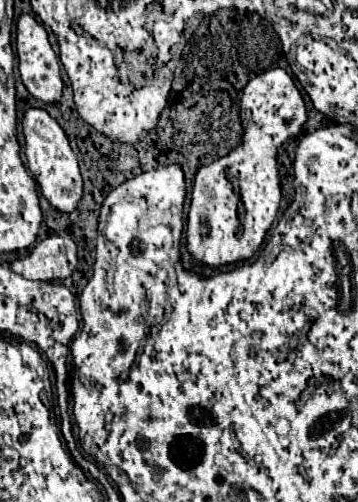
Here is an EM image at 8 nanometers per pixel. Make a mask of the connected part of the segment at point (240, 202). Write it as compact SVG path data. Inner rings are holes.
M269 69L247 83L241 95L239 115L241 115L241 127L243 127L241 145L237 145L225 157L219 157L213 163L203 165L199 169L199 177L195 179L193 191L191 191L191 209L187 219L187 249L195 263L203 263L209 267L235 263L237 259L249 259L261 245L267 229L275 221L275 215L281 203L277 149L289 137L297 135L301 125L307 119L303 97L299 89L295 87L293 79L283 69Z

